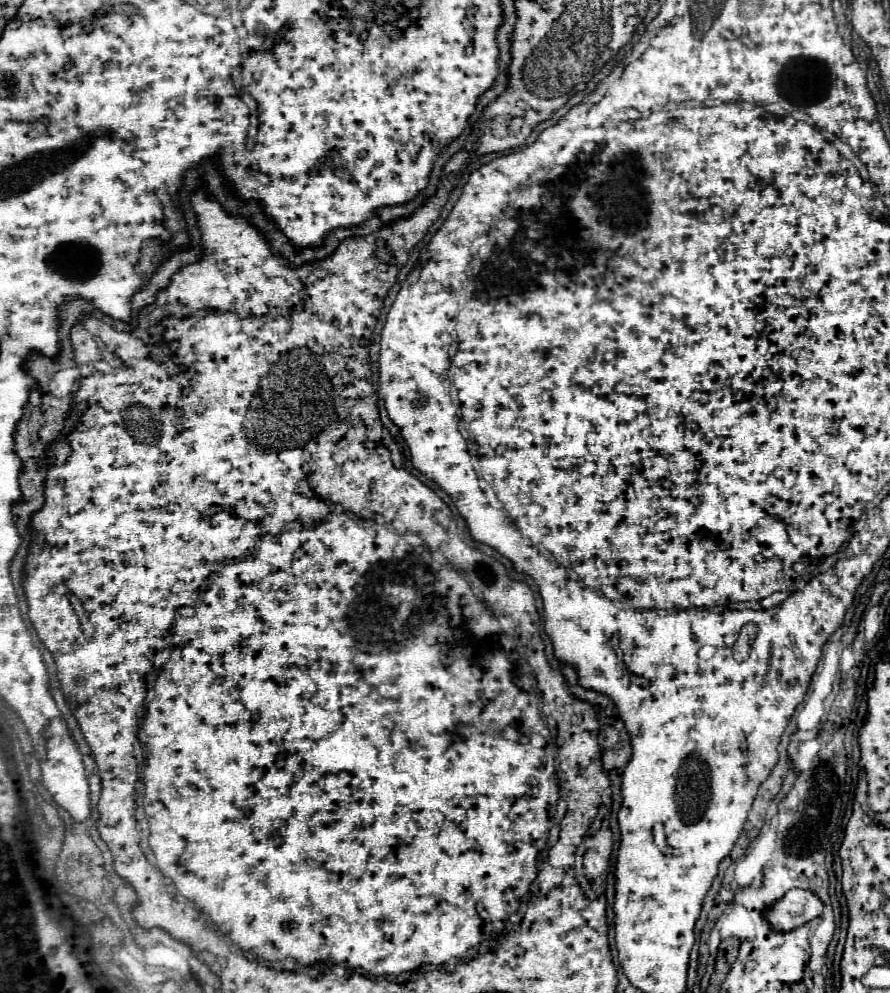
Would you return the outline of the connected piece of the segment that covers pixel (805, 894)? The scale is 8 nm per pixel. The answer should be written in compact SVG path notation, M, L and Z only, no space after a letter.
M792 889L766 913L766 917L772 927L790 931L804 925L806 921L812 921L814 917L820 917L822 911L824 903L816 893L806 889Z

